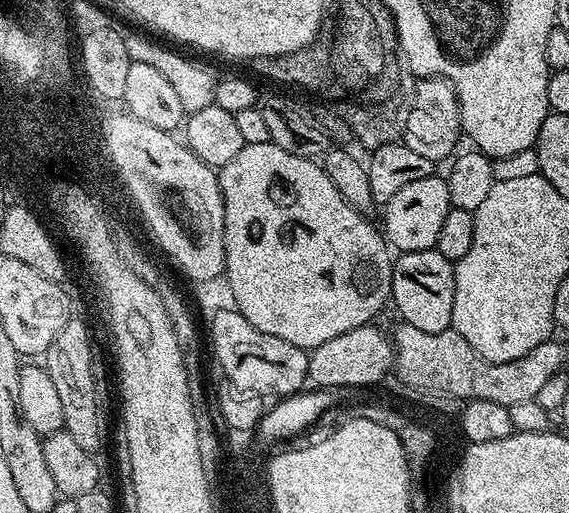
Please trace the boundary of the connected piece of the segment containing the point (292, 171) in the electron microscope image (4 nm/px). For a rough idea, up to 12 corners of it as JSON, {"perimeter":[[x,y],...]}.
{"perimeter":[[272,141],[220,167],[224,282],[309,352],[391,301],[383,231]]}

